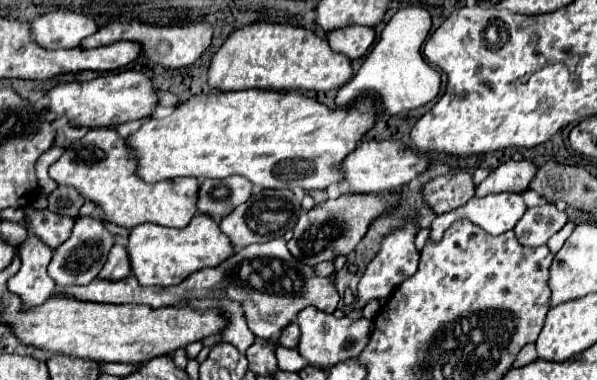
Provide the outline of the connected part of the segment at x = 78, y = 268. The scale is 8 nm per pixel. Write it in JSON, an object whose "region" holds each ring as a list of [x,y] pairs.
{"region":[[[79,215],[71,237],[59,249],[55,249],[53,261],[49,265],[49,275],[57,285],[89,285],[93,279],[97,279],[111,247],[113,247],[113,235],[105,229],[105,219]]]}

